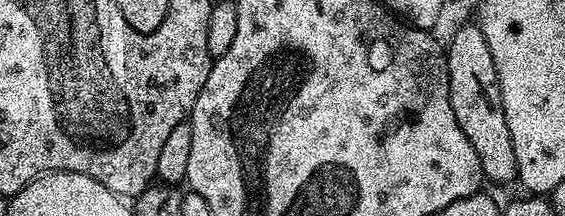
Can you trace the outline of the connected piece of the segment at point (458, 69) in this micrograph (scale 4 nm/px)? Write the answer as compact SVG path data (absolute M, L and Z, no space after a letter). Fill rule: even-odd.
M465 24L450 38L449 44L447 40L445 61L449 71L451 110L455 110L459 130L467 134L467 142L471 142L471 146L475 146L475 154L479 154L482 177L497 184L514 183L517 180L515 146L511 142L511 130L507 130L495 58L491 58L491 46L487 46L480 24Z

